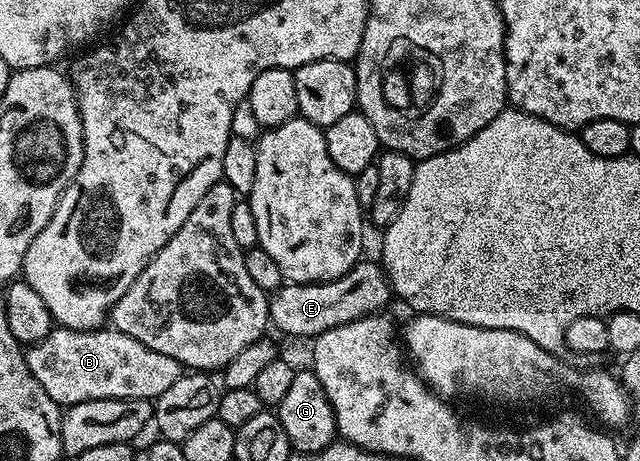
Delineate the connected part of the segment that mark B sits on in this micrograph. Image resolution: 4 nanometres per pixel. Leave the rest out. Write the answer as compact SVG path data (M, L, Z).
M104 326L94 332L79 332L53 327L42 342L26 352L30 374L38 378L38 386L50 394L56 404L67 406L91 400L151 400L174 386L182 374L182 366L150 346L142 346L130 334L122 334Z

